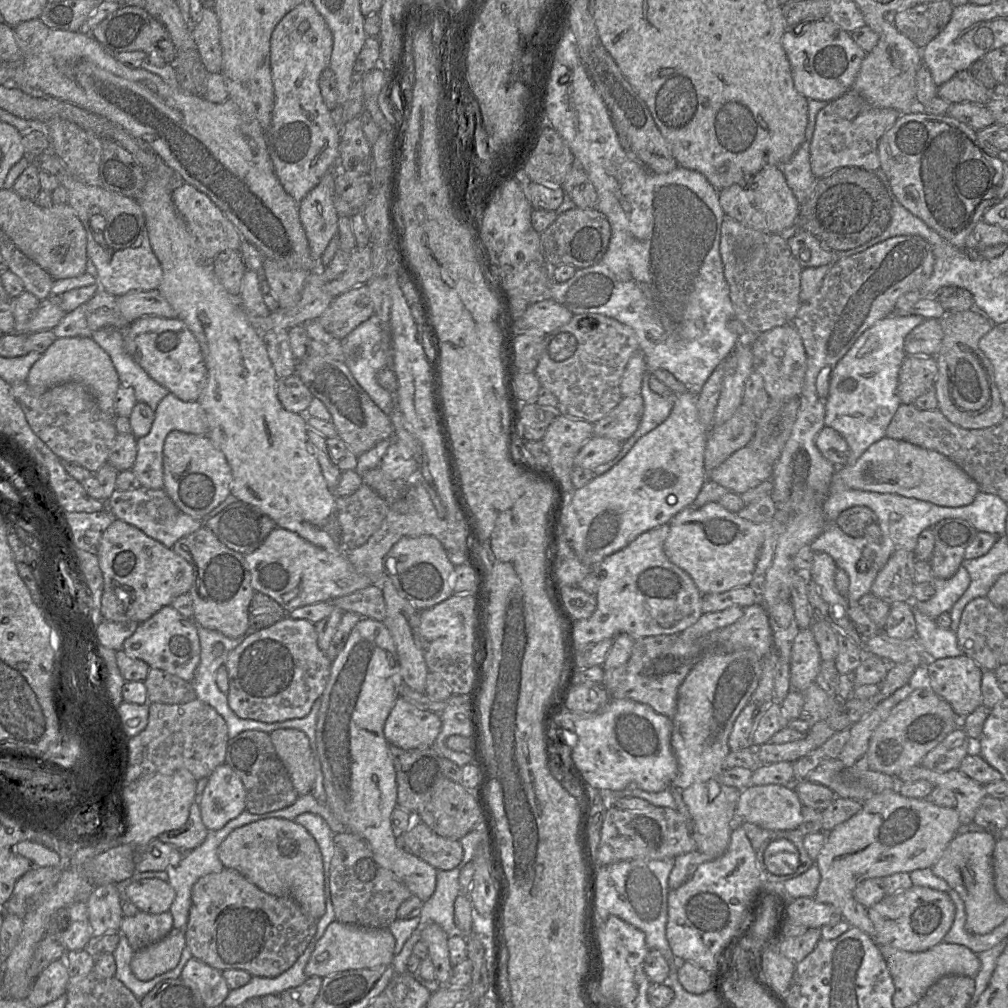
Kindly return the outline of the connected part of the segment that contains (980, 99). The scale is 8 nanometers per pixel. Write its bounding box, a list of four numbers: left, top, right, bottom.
[937,70,993,105]

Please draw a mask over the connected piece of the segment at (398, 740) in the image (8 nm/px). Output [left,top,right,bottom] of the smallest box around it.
[384,697,442,750]

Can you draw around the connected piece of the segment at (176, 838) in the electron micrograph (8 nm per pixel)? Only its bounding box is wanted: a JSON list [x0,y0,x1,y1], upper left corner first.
[157,801,208,850]

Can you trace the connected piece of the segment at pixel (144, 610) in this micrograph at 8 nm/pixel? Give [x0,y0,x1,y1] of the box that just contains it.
[96,518,193,623]

